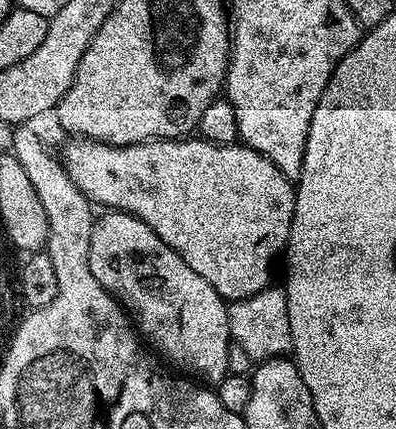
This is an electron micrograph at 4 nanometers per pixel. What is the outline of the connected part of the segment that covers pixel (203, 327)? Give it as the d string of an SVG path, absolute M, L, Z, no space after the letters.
M114 209L103 213L103 216L100 214L95 220L93 237L89 237L89 270L93 272L93 277L97 277L97 281L101 281L103 288L119 300L133 320L138 334L172 368L180 367L175 369L207 385L217 385L228 375L229 349L233 340L227 303L219 296L217 289L205 281L205 277L193 273L193 269L181 261L179 254L169 249L169 245L165 245L165 241L161 241L161 237L157 237L149 225L145 225L145 221L128 212Z

